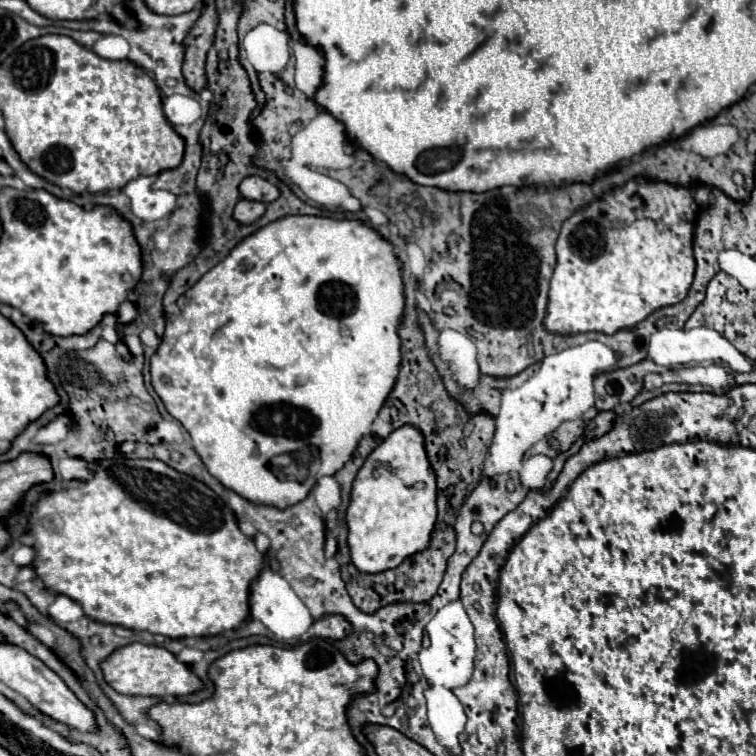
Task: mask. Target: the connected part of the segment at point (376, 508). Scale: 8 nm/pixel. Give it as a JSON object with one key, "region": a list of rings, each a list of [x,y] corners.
{"region":[[[404,424],[394,430],[360,468],[346,512],[348,546],[360,572],[384,572],[430,546],[436,530],[436,474],[426,456],[420,428]]]}

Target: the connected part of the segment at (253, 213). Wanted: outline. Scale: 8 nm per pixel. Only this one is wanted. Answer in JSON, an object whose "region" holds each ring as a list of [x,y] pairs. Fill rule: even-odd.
{"region":[[[242,198],[238,204],[236,204],[236,210],[234,210],[234,218],[242,224],[252,224],[254,220],[258,220],[262,214],[266,212],[266,204],[264,202],[256,202],[256,200],[246,200]]]}

